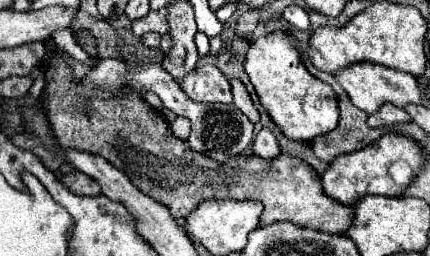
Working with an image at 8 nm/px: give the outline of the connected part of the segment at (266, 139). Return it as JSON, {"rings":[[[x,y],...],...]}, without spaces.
{"rings":[[[262,127],[262,131],[256,135],[256,139],[254,139],[254,143],[252,143],[252,149],[254,149],[254,153],[256,153],[258,157],[268,159],[268,161],[280,155],[278,141],[276,141],[274,133],[272,133],[270,129],[266,129],[266,127]]]}

